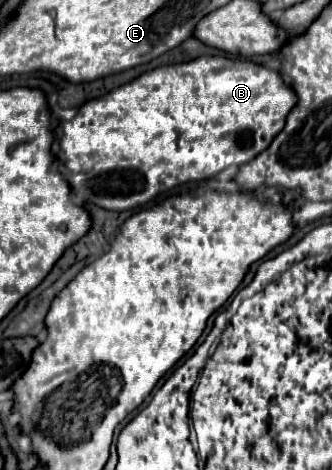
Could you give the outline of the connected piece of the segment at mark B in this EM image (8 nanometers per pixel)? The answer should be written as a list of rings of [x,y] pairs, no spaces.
[[[205,55],[205,57],[197,57],[189,63],[165,65],[165,67],[157,67],[149,73],[143,73],[141,77],[133,79],[131,83],[113,89],[109,95],[87,101],[83,107],[79,107],[75,119],[59,121],[59,131],[63,131],[63,133],[59,135],[57,161],[63,165],[63,171],[71,183],[71,191],[73,191],[75,201],[77,201],[77,197],[81,197],[85,203],[95,203],[95,205],[101,205],[101,207],[111,209],[111,211],[125,211],[125,209],[133,209],[133,207],[139,207],[143,203],[149,203],[157,193],[165,193],[165,191],[169,191],[181,183],[203,181],[203,179],[215,177],[217,173],[221,173],[223,169],[227,169],[231,165],[239,167],[239,165],[249,163],[253,157],[257,157],[261,151],[265,151],[271,145],[271,141],[283,131],[287,113],[295,107],[295,103],[297,103],[297,95],[295,95],[293,87],[289,87],[285,81],[281,81],[281,75],[277,71],[263,67],[263,65],[257,65],[249,59]]]

